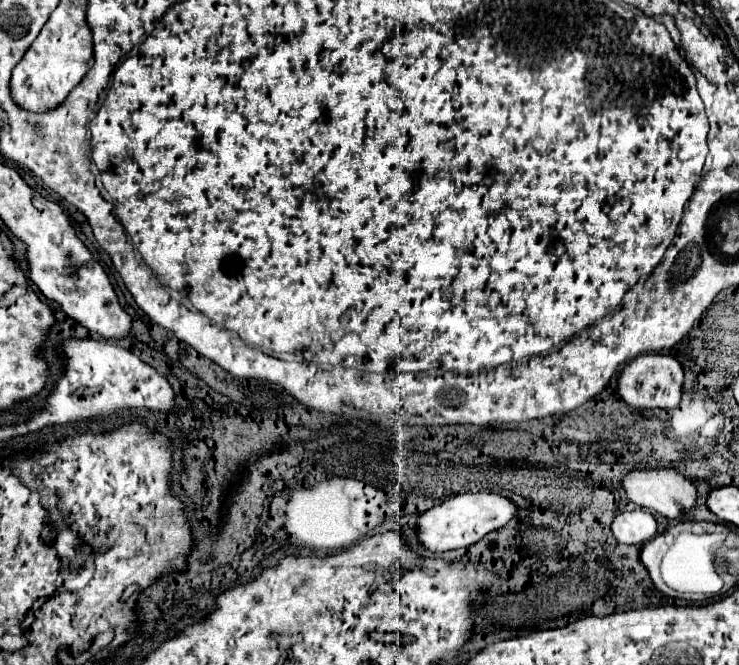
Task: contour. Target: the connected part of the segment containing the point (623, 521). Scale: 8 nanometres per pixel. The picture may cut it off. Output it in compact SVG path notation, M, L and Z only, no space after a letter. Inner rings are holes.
M635 508L631 512L619 512L615 516L615 520L611 522L611 532L617 538L617 542L621 542L621 544L643 544L643 542L651 540L657 534L657 522L655 522L651 512Z

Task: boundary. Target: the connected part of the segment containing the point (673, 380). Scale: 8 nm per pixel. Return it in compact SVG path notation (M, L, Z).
M643 354L625 364L617 378L617 392L629 406L635 408L675 408L681 400L681 384L683 368L673 356Z

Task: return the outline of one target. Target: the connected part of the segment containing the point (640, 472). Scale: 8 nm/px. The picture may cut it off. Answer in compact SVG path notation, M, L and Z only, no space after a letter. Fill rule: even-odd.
M663 466L663 468L633 468L631 472L627 472L621 480L621 488L625 490L627 498L641 506L647 508L651 512L659 512L665 518L677 518L683 512L689 512L695 506L695 498L697 498L697 490L691 484L691 480L687 480L683 474L679 474L677 470Z

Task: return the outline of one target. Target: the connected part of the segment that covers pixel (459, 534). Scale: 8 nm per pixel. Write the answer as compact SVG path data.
M467 492L449 498L447 502L423 512L417 518L417 538L429 552L447 552L455 548L465 548L469 544L479 542L485 534L505 526L517 514L517 506L497 494L487 492Z

